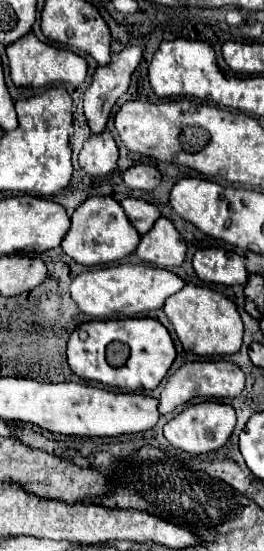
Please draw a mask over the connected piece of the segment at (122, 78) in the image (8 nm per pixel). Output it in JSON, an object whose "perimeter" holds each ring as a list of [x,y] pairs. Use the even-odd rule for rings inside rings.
{"perimeter":[[[132,45],[108,65],[98,67],[92,75],[92,83],[84,93],[84,113],[92,133],[100,133],[106,127],[110,111],[118,97],[122,97],[130,85],[130,77],[142,59],[142,49]]]}

